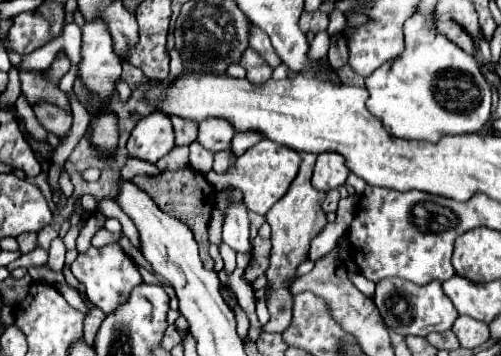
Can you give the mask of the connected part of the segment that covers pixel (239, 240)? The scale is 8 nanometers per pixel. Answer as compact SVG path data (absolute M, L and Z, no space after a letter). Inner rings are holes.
M232 203L224 213L222 241L236 251L250 251L250 219L244 203Z

